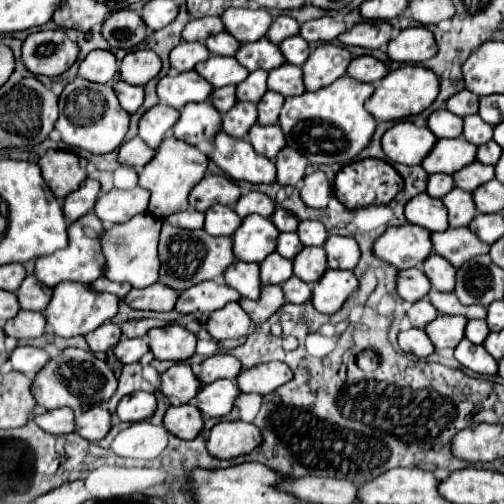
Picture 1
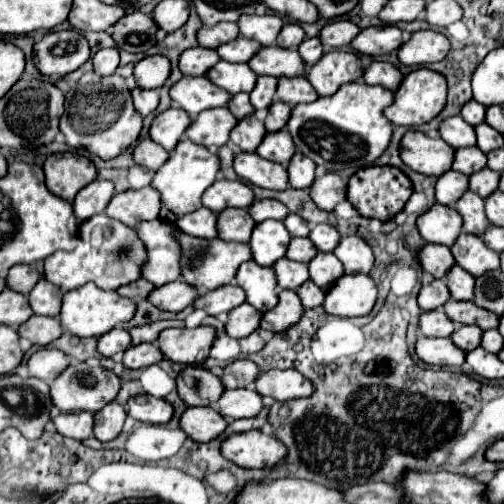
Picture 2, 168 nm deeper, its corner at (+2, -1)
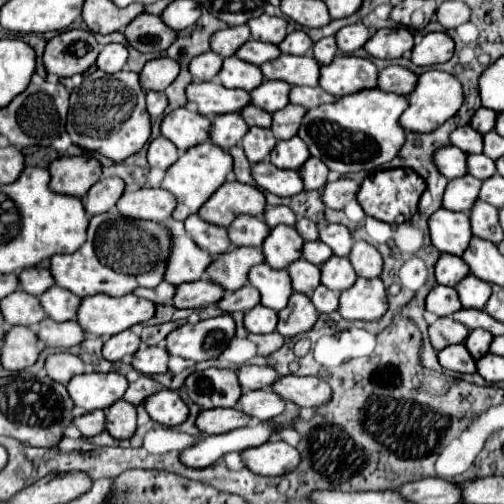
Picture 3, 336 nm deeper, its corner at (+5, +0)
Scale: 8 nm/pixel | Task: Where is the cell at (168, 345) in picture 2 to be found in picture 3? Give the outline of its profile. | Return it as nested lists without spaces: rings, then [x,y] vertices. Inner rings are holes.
[[[221,315],[221,317],[215,317],[215,319],[205,319],[205,321],[199,321],[197,325],[181,325],[177,327],[175,331],[171,331],[167,335],[167,351],[169,355],[179,355],[183,359],[189,359],[189,361],[207,361],[207,359],[215,359],[225,347],[227,343],[233,339],[235,335],[235,323],[229,315]]]

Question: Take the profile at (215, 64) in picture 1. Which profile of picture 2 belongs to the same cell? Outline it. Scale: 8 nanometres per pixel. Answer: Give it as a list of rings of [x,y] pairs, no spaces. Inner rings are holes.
[[[220,60],[208,74],[208,80],[212,80],[216,86],[228,90],[230,94],[238,92],[252,92],[256,86],[256,74],[248,64],[232,64]]]

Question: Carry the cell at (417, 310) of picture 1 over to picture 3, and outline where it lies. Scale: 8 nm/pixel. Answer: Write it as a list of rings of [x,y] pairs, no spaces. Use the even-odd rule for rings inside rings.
[[[439,317],[433,325],[429,325],[429,337],[437,351],[453,343],[463,343],[467,339],[467,333],[467,327],[453,317]]]

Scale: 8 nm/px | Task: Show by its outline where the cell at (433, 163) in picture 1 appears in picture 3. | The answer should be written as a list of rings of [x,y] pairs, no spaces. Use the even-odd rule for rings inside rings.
[[[475,153],[475,155],[467,155],[467,173],[477,177],[477,179],[487,179],[489,175],[495,175],[495,161],[489,159],[483,153]]]

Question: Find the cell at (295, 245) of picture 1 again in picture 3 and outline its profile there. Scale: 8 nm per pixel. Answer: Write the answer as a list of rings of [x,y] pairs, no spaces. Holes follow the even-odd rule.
[[[307,241],[305,245],[303,245],[303,259],[305,261],[309,261],[309,263],[315,263],[315,265],[321,265],[321,263],[325,263],[329,257],[333,255],[333,251],[325,245],[325,243],[321,243],[321,241]]]

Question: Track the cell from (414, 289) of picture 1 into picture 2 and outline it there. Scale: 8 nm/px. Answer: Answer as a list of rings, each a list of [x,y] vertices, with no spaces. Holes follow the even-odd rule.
[[[434,280],[430,286],[420,290],[418,304],[424,312],[430,312],[430,310],[436,310],[436,308],[444,306],[448,302],[448,298],[450,298],[448,286],[442,280]]]

